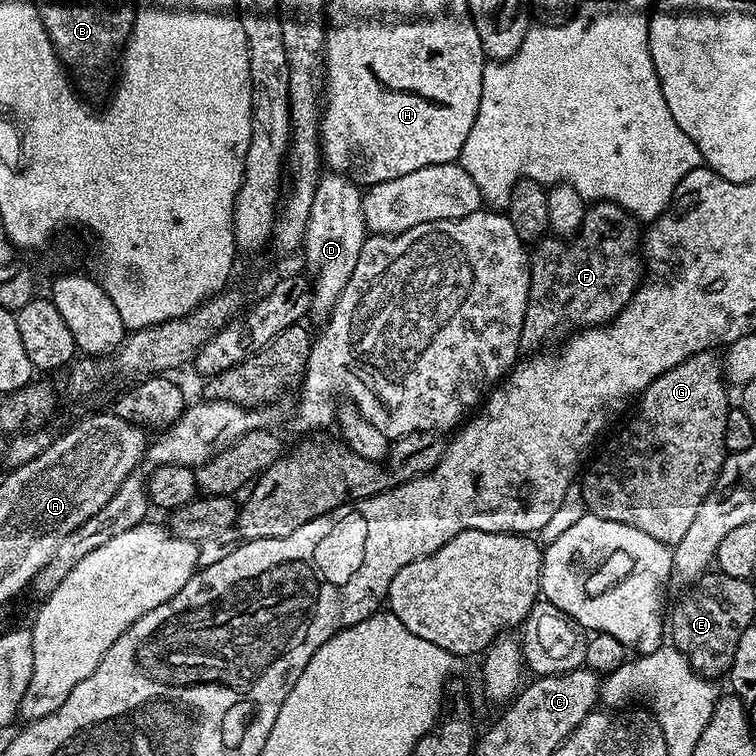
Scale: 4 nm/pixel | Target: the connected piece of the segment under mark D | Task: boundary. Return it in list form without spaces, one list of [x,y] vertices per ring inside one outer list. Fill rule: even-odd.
[[[323,173],[315,188],[310,217],[307,219],[307,228],[304,231],[302,253],[304,252],[306,264],[312,271],[309,313],[313,317],[318,317],[318,320],[325,319],[332,312],[358,264],[358,256],[368,236],[361,210],[362,200],[361,187],[343,173]]]

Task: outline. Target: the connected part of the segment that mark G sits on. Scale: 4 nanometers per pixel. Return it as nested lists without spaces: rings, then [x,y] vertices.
[[[711,351],[694,354],[650,382],[628,425],[589,466],[584,481],[583,476],[579,481],[585,509],[591,515],[626,522],[669,546],[690,530],[698,506],[716,484],[726,455],[730,388],[721,361],[712,356]]]

